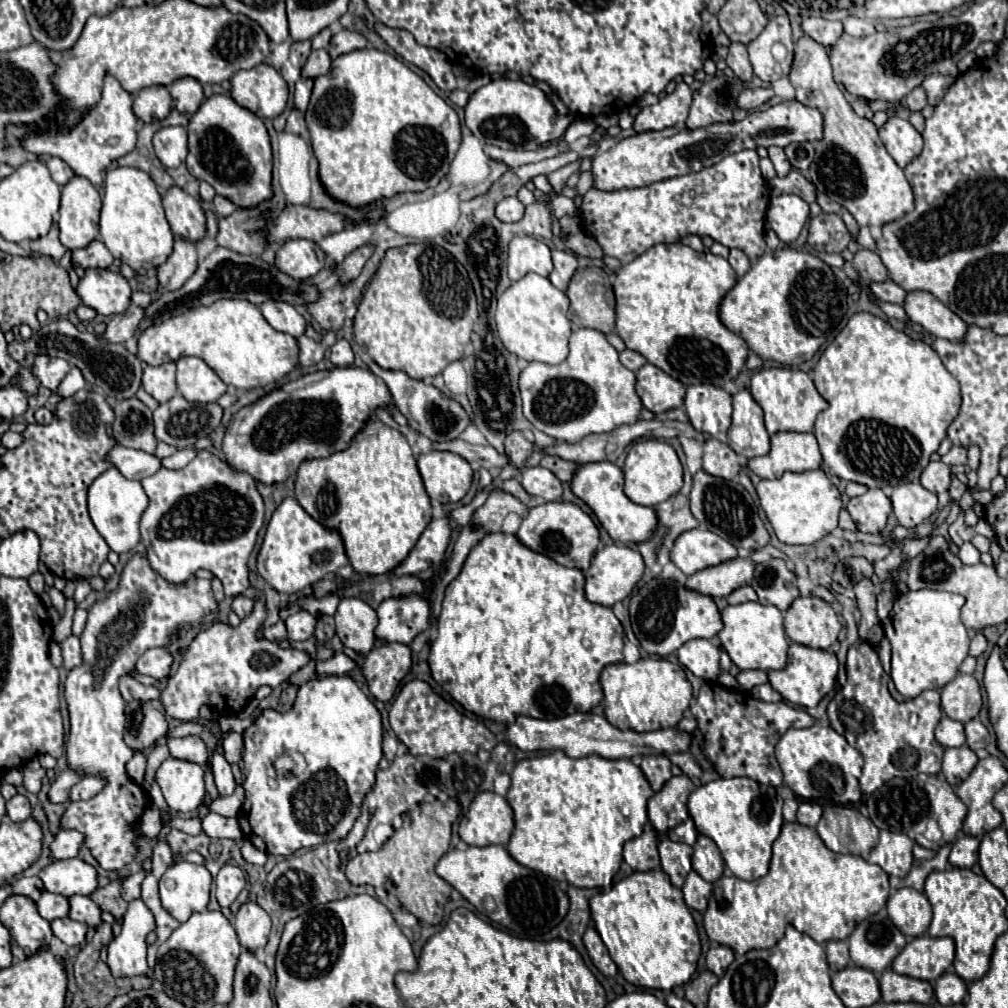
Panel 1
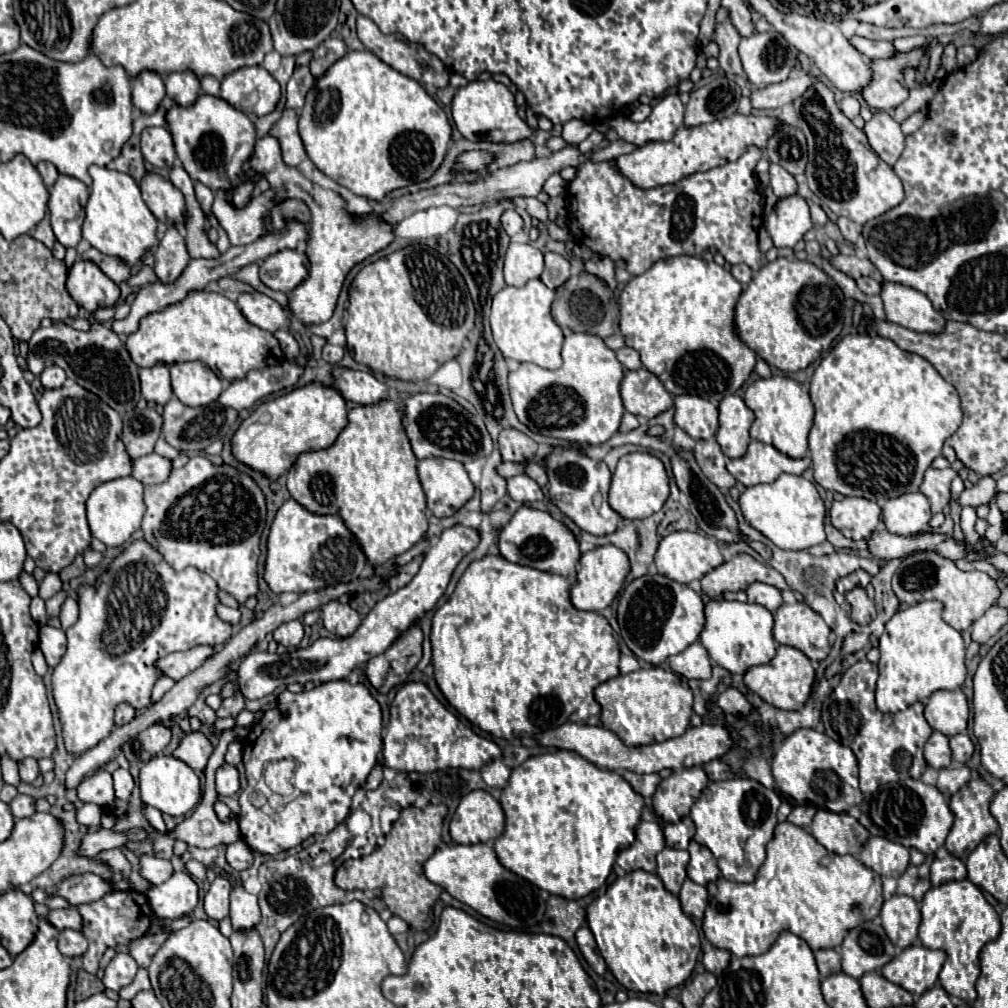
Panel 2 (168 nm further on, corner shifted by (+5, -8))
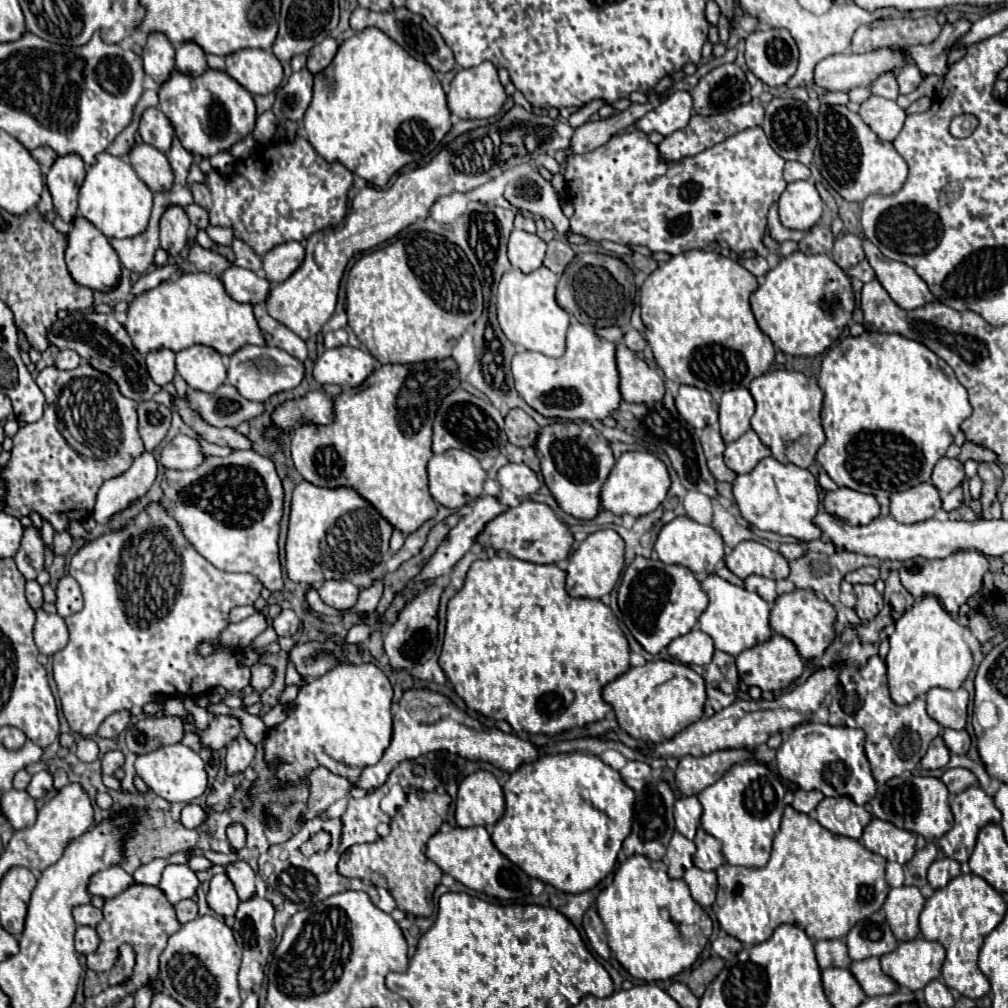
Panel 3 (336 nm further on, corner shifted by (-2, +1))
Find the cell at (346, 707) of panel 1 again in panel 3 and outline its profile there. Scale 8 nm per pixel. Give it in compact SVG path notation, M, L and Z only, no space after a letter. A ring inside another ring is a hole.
M373 663L333 667L333 671L303 685L295 699L297 707L281 725L269 729L265 737L265 761L279 761L279 769L287 769L285 775L289 783L299 783L319 765L327 767L331 773L339 773L339 763L359 769L375 765L391 743L391 697L393 689L389 679Z

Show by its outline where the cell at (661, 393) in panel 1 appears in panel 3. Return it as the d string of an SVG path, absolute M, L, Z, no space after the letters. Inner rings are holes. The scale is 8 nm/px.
M617 343L615 361L619 369L619 389L623 401L653 403L665 395L665 383L659 371L637 357L625 343Z

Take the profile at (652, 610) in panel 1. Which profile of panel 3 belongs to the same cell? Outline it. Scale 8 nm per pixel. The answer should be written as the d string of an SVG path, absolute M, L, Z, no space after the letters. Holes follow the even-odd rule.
M635 557L633 563L623 569L617 599L623 613L623 623L651 655L657 655L673 639L689 633L707 607L707 595L687 567L667 565L659 559L645 557Z

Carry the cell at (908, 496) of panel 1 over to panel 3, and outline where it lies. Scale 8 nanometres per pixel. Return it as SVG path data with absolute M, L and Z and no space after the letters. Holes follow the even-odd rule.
M919 483L907 491L891 495L891 515L901 523L921 523L941 509L941 497L931 483Z

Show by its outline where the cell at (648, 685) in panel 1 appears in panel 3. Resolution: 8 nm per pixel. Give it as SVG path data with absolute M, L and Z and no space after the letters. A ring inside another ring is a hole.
M661 659L661 661L649 661L643 667L631 667L629 671L625 671L621 677L611 681L603 689L603 699L613 707L617 721L619 721L619 727L625 733L629 733L637 741L657 745L657 743L673 739L677 733L681 733L683 729L687 729L689 725L699 721L703 717L703 705L705 705L707 695L705 695L703 677L697 675L689 665Z

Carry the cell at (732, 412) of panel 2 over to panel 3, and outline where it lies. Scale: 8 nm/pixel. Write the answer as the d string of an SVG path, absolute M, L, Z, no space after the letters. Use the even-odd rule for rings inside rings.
M745 387L731 389L721 395L721 437L725 443L739 439L751 425L749 419L755 413L755 401Z

